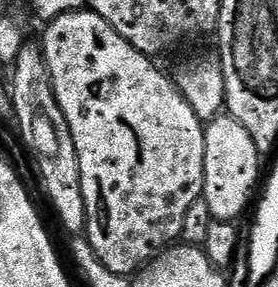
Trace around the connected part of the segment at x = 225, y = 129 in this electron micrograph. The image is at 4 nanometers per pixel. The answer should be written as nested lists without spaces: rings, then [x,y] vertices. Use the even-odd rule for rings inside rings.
[[[221,115],[204,126],[206,159],[204,160],[204,195],[202,200],[210,207],[210,215],[218,221],[235,222],[252,201],[256,180],[260,177],[262,155],[250,139],[250,131],[238,119]]]

